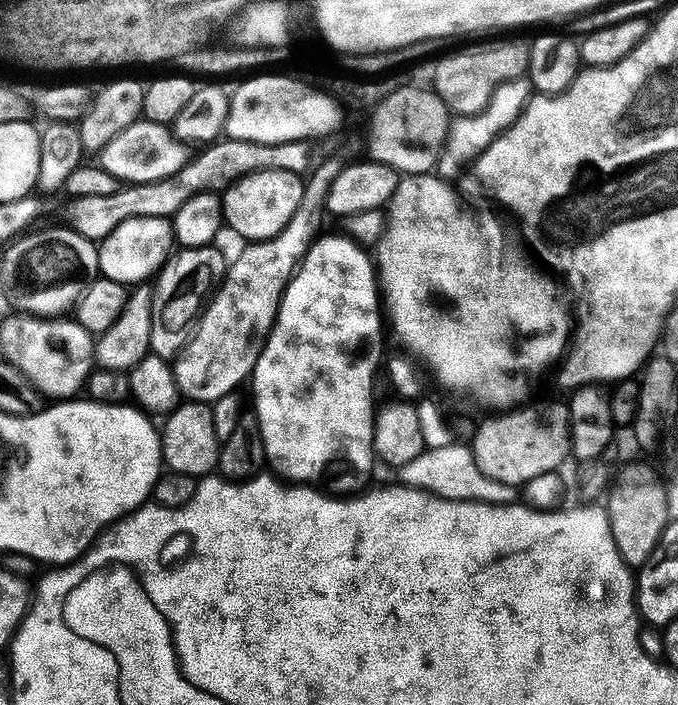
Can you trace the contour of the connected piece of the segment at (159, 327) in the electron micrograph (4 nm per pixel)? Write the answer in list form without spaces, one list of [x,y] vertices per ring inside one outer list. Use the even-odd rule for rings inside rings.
[[[216,246],[180,248],[175,254],[169,255],[152,288],[151,355],[171,361],[183,349],[199,321],[200,313],[206,307],[206,301],[213,295],[214,286],[223,280],[225,271],[226,259]]]

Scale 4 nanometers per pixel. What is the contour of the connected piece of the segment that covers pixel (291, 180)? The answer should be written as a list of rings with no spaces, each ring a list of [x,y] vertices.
[[[267,168],[261,172],[252,172],[248,176],[242,177],[235,184],[224,189],[222,193],[222,220],[228,224],[240,236],[245,236],[245,241],[255,242],[257,240],[269,240],[271,236],[276,236],[290,222],[292,215],[298,210],[302,202],[305,181],[297,173],[286,170],[274,170]]]

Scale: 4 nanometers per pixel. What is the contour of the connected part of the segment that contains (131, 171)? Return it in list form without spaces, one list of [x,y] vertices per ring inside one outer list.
[[[140,118],[100,149],[98,164],[120,182],[145,184],[173,176],[189,158],[190,148],[185,141],[176,139],[165,125]]]

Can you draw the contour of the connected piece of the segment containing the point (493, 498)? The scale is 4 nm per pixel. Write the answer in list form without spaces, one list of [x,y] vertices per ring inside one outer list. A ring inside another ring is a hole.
[[[453,442],[446,446],[426,448],[413,461],[404,463],[398,470],[398,478],[411,488],[423,488],[425,492],[432,492],[436,496],[447,500],[477,500],[485,504],[511,504],[520,496],[517,485],[498,482],[482,473],[478,464],[474,462],[471,449],[458,446]]]

